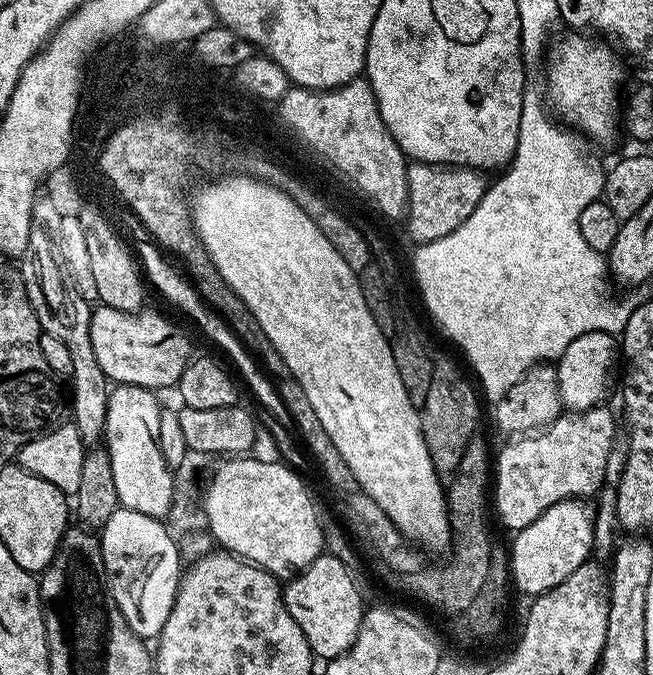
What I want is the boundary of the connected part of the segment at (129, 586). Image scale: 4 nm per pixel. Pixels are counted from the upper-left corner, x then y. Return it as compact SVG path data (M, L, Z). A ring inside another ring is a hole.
M119 507L98 532L108 589L114 602L118 602L118 610L122 610L122 618L126 618L130 630L141 638L159 637L180 588L182 557L178 540L164 529L164 523L155 516Z

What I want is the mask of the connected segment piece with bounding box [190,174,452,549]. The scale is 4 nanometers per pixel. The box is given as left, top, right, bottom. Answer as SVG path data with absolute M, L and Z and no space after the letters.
M243 174L216 178L211 182L213 184L202 185L197 190L196 197L191 197L190 219L195 224L196 234L204 243L204 249L214 262L218 274L222 274L222 278L231 286L234 294L238 294L238 298L242 298L245 306L252 311L258 326L262 326L266 338L270 338L274 350L278 350L278 354L282 354L288 367L287 375L300 383L302 390L306 390L306 398L310 398L310 404L314 406L314 414L318 414L318 422L322 422L322 430L326 430L326 433L330 434L331 441L338 448L338 454L344 459L346 466L350 466L350 474L356 479L357 489L370 498L374 498L374 502L378 506L382 506L382 510L388 515L392 525L403 534L405 540L409 542L420 540L421 549L447 549L452 542L452 523L448 520L446 488L444 484L440 485L441 473L436 471L434 462L430 458L428 443L420 425L420 412L417 405L410 402L406 386L398 374L392 344L388 338L383 336L378 322L374 320L374 315L371 314L370 307L366 304L366 298L363 297L363 290L360 288L359 275L352 271L346 258L342 258L342 254L338 254L338 250L334 250L330 238L326 238L326 234L322 234L322 230L318 230L314 218L310 218L310 214L306 214L306 210L302 210L298 206L298 202L294 202L294 198L290 198L282 190L257 180L255 176Z

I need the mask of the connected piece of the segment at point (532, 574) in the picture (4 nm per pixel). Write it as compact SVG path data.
M587 499L559 500L557 504L550 506L541 516L534 518L534 522L530 522L530 526L519 529L515 533L516 541L512 544L513 582L528 595L528 598L540 596L543 592L549 592L554 586L566 582L566 578L570 578L570 574L574 574L574 570L578 570L578 566L589 563L594 552L592 539L595 525L594 508Z

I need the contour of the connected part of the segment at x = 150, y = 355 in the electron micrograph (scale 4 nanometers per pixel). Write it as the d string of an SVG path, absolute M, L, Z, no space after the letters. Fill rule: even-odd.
M100 306L92 312L90 339L95 357L113 385L133 384L153 390L179 385L182 370L193 355L188 336L162 313L148 311L133 314Z

